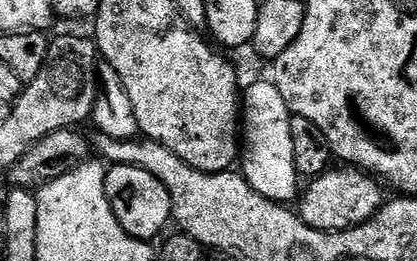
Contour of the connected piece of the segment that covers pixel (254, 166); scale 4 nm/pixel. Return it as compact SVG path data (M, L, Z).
M257 81L244 88L241 95L241 174L262 196L284 205L294 202L301 191L301 179L294 156L291 117L291 110L273 83L262 85Z

